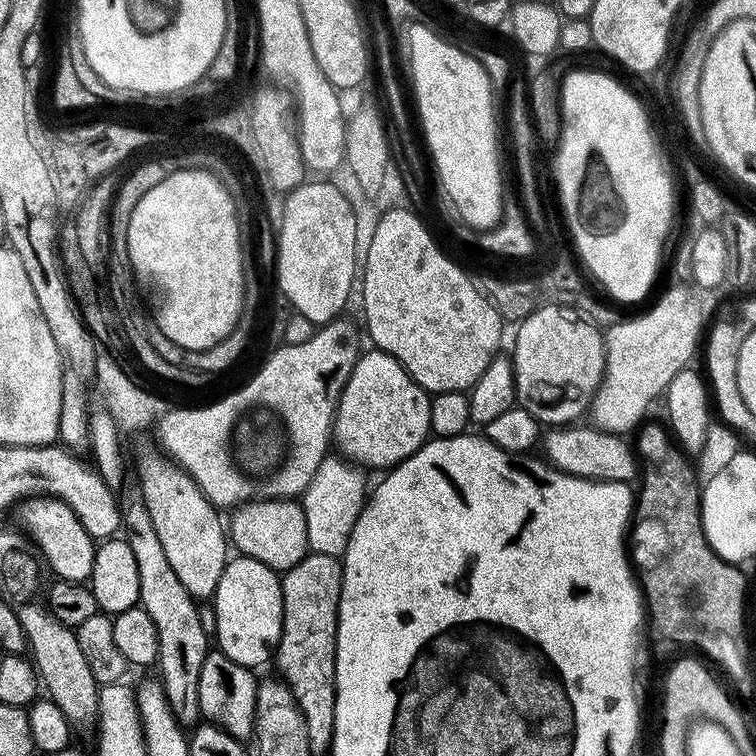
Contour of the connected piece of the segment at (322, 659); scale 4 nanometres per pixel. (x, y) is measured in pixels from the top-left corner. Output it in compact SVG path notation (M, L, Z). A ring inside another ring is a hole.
M309 552L283 573L282 634L276 644L274 665L279 679L288 685L297 710L305 719L306 737L313 750L331 749L336 709L336 635L340 595L344 581L343 563L335 556Z

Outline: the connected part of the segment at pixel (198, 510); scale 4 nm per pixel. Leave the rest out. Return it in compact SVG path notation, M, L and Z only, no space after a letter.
M163 451L144 452L136 460L136 472L140 475L138 491L144 499L146 510L149 511L150 519L154 524L155 533L162 542L162 550L166 553L166 559L170 562L170 567L174 569L174 574L178 574L178 582L186 586L186 590L197 601L215 597L218 578L222 578L222 570L230 559L230 540L226 535L226 524L216 505L209 502L206 494L197 484L188 477L188 473L173 462Z

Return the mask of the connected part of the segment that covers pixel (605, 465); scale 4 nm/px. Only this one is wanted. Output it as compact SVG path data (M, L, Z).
M556 426L552 432L543 437L543 455L547 463L571 476L581 476L587 480L605 480L613 484L622 482L632 484L638 476L638 453L631 443L628 444L623 435L614 432L603 432L595 426Z

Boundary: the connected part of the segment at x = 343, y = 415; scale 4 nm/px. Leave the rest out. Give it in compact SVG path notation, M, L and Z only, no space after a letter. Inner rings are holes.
M361 351L336 407L332 439L339 455L361 469L395 468L427 444L432 396L388 352Z

